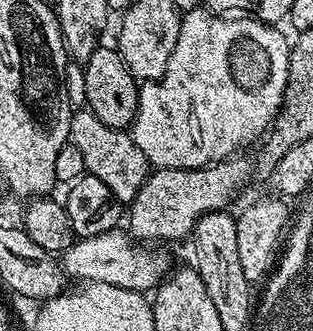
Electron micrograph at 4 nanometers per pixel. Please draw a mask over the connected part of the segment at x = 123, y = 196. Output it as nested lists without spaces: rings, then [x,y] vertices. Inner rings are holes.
[[[77,108],[73,112],[69,136],[71,145],[79,148],[83,156],[86,174],[95,176],[95,180],[103,180],[103,184],[111,188],[118,202],[122,204],[133,202],[148,180],[151,167],[147,156],[143,156],[139,144],[135,144],[132,133],[111,128],[103,124],[103,120],[99,120],[99,116],[95,116],[87,108]]]

